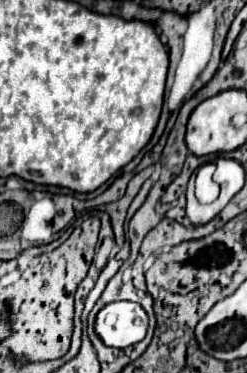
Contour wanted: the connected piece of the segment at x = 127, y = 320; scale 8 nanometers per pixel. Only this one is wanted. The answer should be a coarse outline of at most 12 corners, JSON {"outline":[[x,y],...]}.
{"outline":[[110,302],[96,334],[112,348],[146,336],[148,316],[136,302]]}

